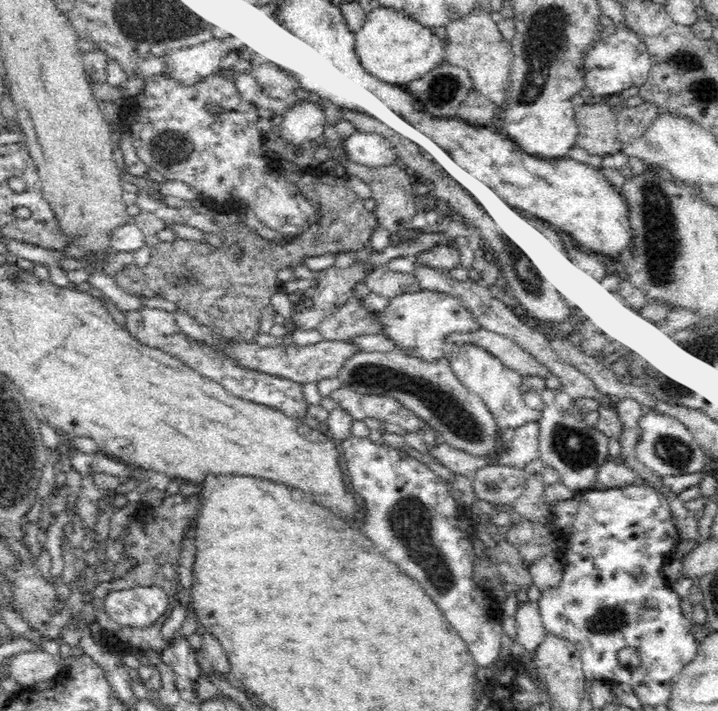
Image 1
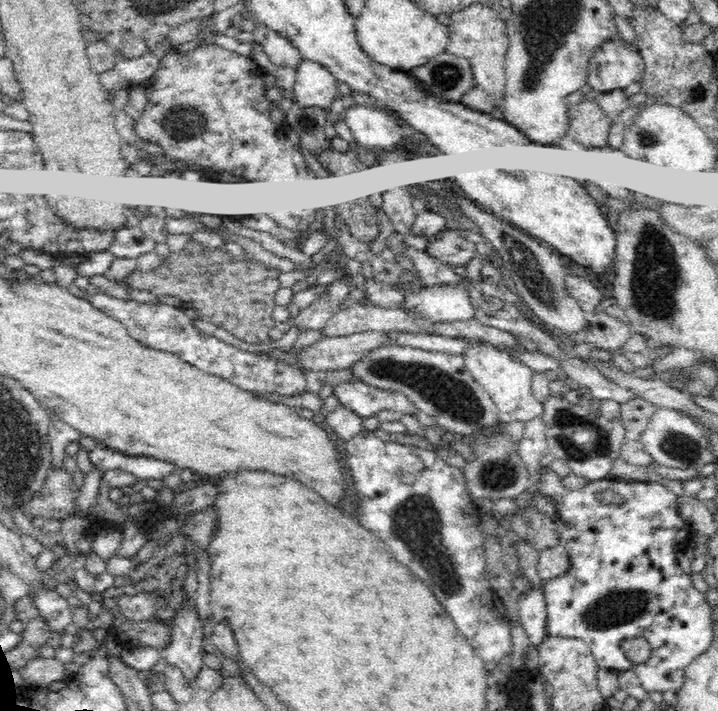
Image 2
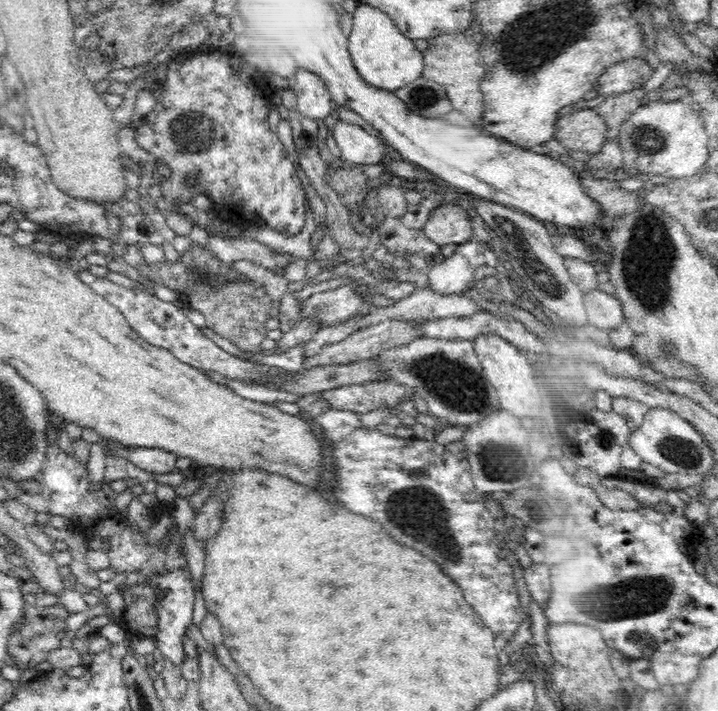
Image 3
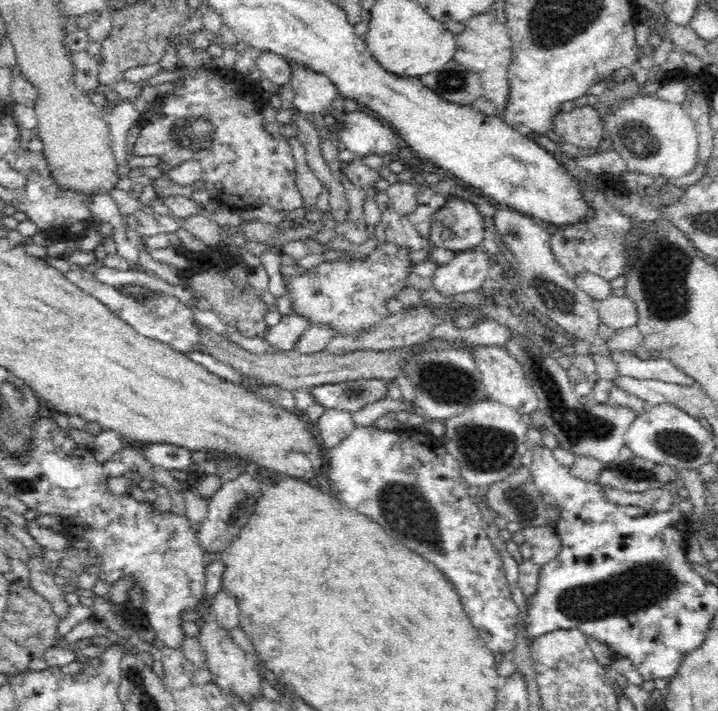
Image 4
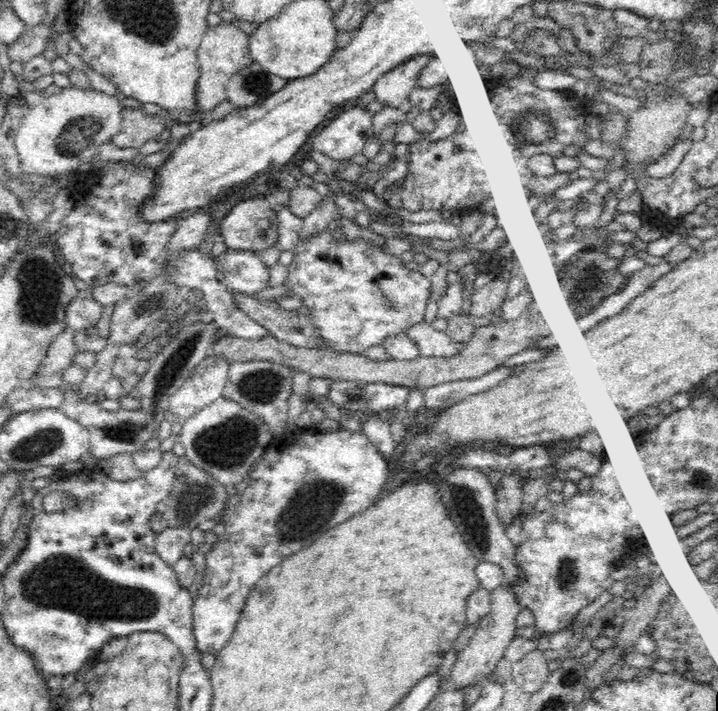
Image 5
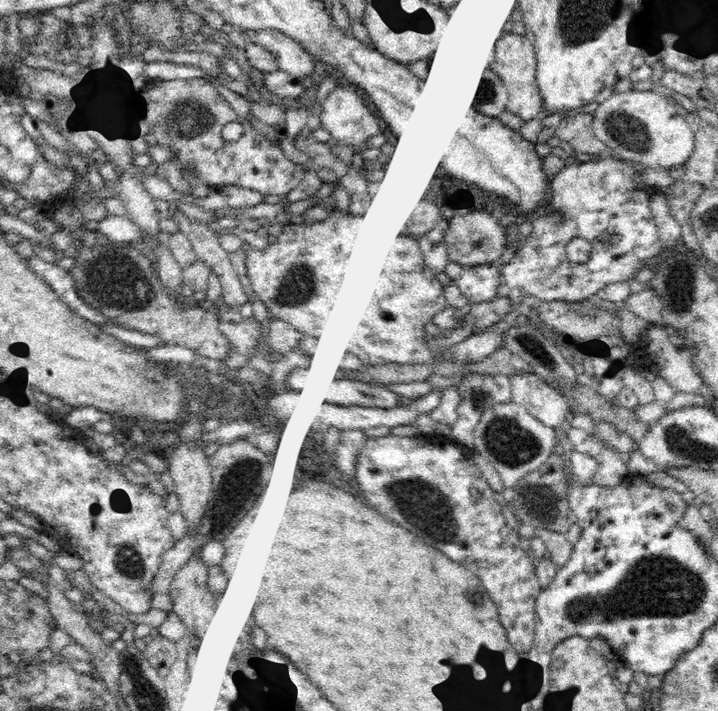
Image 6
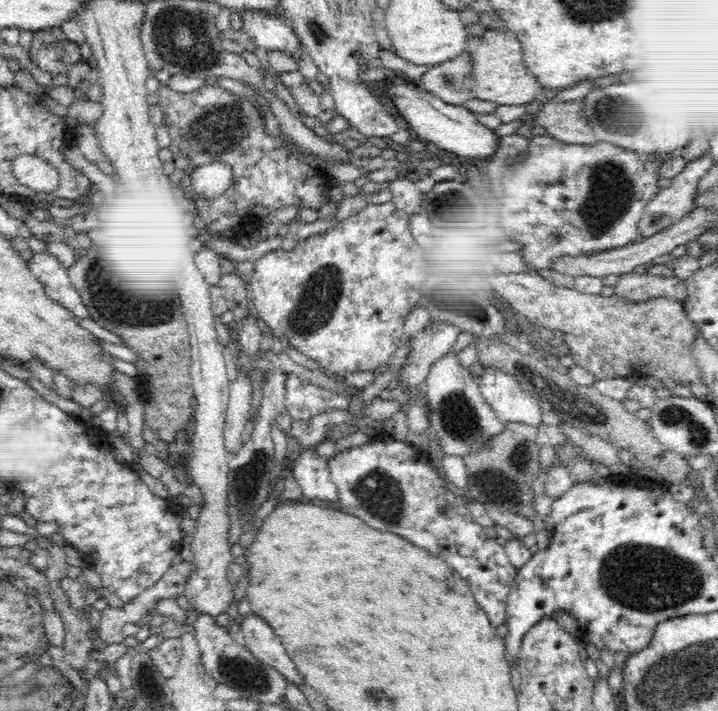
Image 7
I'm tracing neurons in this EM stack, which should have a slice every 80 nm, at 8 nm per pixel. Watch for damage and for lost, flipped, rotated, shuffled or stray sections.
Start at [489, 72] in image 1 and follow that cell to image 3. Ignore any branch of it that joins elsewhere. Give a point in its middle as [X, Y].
[453, 63]

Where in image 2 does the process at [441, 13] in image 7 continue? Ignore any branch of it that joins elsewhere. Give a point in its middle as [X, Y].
[393, 32]

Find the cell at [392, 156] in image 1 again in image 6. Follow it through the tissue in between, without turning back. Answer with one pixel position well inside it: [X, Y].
[344, 115]

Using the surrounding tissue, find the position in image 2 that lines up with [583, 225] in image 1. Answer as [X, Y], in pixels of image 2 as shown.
[576, 250]

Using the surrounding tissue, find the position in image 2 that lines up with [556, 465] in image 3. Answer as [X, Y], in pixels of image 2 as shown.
[549, 465]

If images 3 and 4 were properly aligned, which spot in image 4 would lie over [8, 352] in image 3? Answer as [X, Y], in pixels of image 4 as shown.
[6, 352]

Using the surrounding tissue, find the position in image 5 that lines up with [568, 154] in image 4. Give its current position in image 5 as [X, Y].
[141, 158]

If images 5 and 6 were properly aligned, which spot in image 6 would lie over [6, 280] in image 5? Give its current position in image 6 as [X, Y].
[712, 274]

